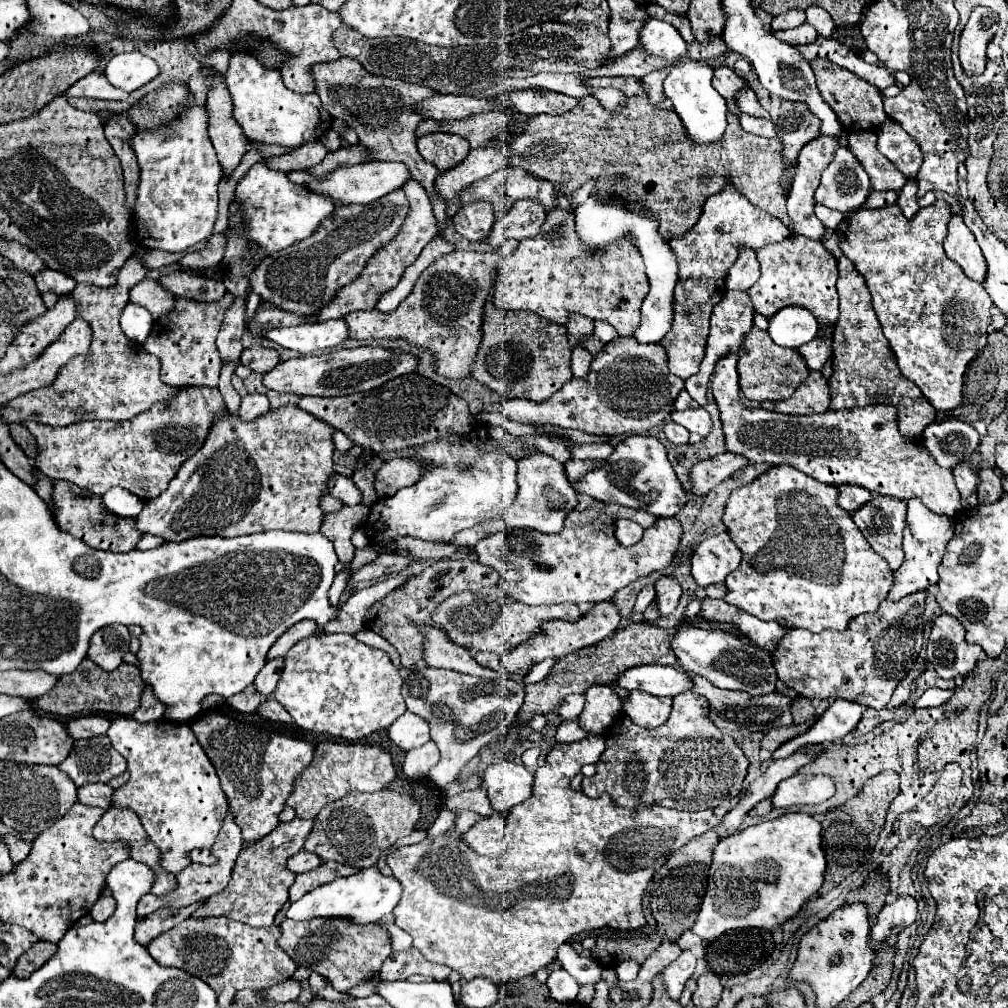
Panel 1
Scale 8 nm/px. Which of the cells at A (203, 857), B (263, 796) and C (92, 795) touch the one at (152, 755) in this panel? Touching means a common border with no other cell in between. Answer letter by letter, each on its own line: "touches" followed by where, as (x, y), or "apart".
A: touches (196, 848)
B: touches (211, 764)
C: touches (111, 797)

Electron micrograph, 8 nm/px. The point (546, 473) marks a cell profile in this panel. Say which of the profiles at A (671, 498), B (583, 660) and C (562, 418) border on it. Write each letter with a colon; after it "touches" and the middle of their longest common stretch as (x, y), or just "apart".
A: touches (573, 487)
B: apart
C: apart

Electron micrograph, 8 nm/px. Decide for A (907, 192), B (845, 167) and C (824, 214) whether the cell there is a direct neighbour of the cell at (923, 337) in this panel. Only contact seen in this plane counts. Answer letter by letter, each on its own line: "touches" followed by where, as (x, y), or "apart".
A: touches (903, 213)
B: touches (854, 211)
C: touches (841, 223)

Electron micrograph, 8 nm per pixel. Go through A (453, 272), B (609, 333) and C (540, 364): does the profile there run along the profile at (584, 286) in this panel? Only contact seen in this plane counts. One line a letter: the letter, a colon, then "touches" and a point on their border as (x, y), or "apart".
A: touches (500, 266)
B: touches (609, 324)
C: touches (525, 311)

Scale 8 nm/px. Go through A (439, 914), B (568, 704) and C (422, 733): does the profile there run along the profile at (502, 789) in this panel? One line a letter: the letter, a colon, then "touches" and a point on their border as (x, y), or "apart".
A: touches (531, 788)
B: apart
C: apart

